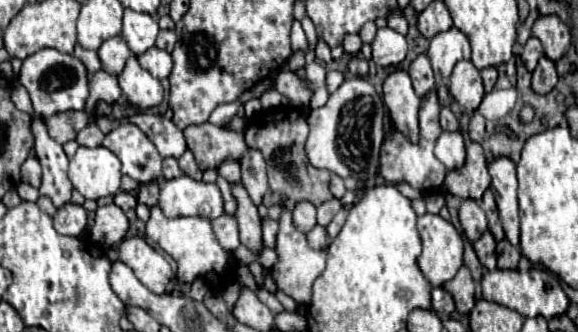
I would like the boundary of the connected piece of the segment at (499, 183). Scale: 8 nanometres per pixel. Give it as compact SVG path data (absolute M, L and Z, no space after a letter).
M496 157L488 163L488 171L492 175L490 191L496 197L500 221L504 225L506 239L512 245L518 245L520 235L520 219L518 219L518 199L516 199L516 165L510 157Z

